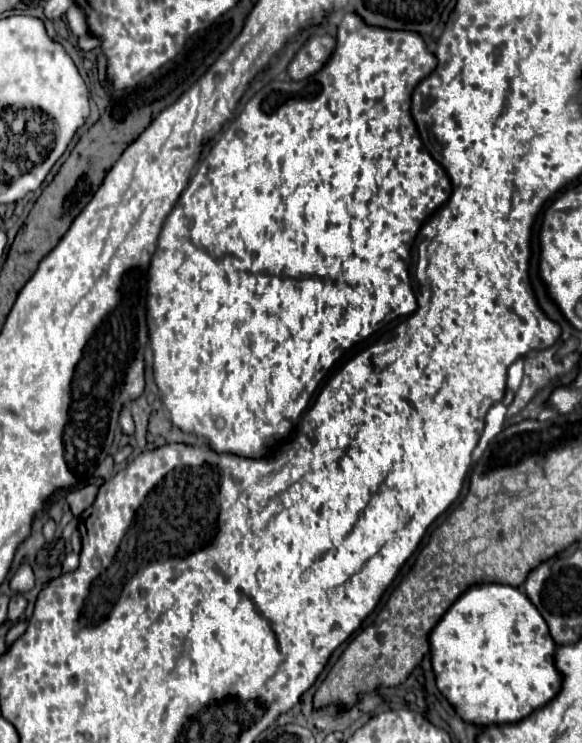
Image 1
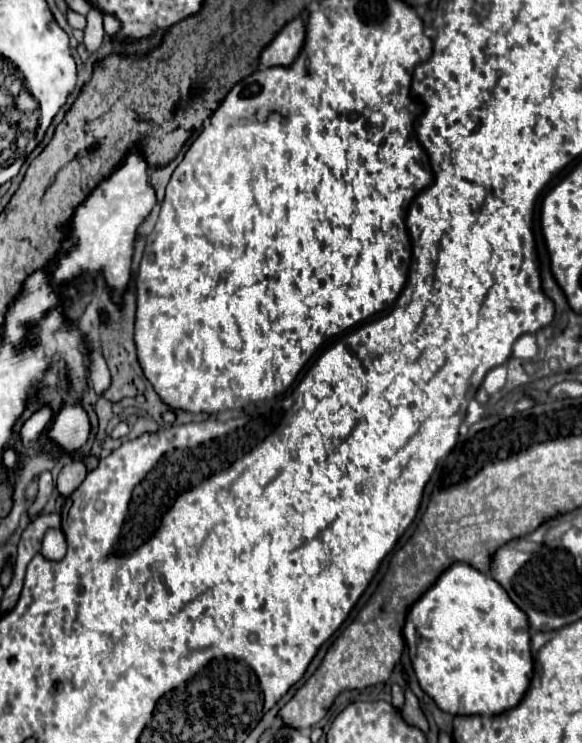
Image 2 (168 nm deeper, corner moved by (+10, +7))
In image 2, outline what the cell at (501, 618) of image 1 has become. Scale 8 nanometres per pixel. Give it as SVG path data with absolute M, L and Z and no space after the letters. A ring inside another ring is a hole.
M452 564L448 568L448 572L444 572L444 576L440 576L440 580L436 580L436 584L432 584L432 588L428 592L424 592L424 596L420 596L420 600L416 600L416 604L412 604L412 608L408 608L408 620L404 622L404 642L408 646L408 654L410 654L416 678L420 682L420 688L438 704L440 710L444 710L448 714L454 714L454 716L456 714L494 716L496 712L510 710L522 700L522 696L528 690L530 680L532 680L534 662L532 662L532 652L530 652L530 634L528 634L528 618L526 618L526 614L510 600L506 590L492 576L478 572L470 564Z

